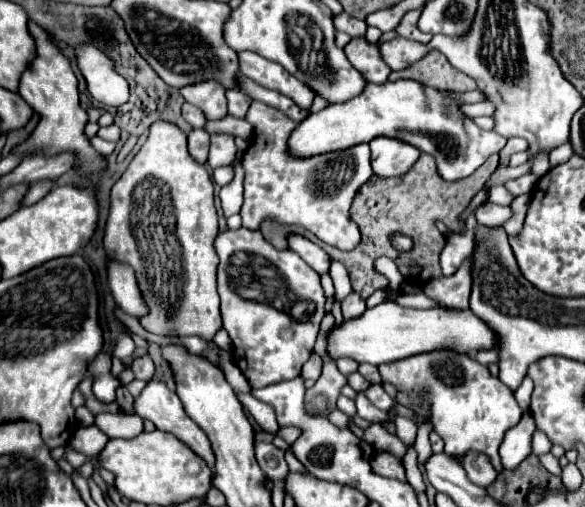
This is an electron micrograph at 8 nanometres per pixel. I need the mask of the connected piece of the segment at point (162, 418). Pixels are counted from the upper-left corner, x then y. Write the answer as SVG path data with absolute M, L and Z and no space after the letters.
M153 380L147 382L147 386L145 386L143 392L139 394L139 398L135 400L135 412L137 412L141 418L151 420L159 430L175 434L181 442L185 442L197 456L201 456L201 458L207 462L207 466L211 468L211 472L215 472L215 456L213 456L211 442L209 442L207 434L185 414L179 396L177 396L175 392L171 392L163 382L153 382Z

